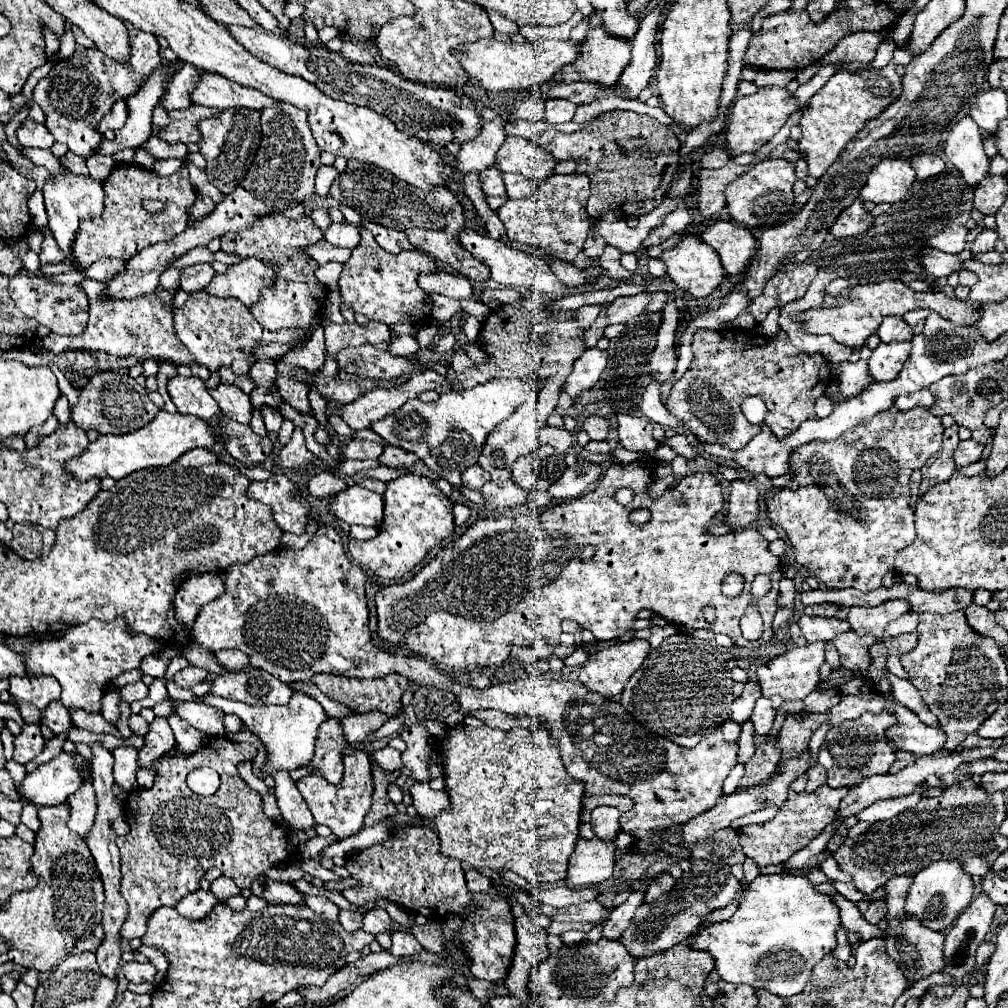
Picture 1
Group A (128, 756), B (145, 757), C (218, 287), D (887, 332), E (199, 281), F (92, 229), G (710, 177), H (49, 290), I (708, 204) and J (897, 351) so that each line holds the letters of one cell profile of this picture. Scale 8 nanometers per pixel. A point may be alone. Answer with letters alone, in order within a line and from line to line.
A
B
C
D
E
F
G I
H
J

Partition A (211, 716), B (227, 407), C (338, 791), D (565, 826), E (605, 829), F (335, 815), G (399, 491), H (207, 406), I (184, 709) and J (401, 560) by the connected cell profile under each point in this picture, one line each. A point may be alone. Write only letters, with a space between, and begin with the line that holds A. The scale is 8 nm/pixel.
A I
B
C F
D
E
G J
H

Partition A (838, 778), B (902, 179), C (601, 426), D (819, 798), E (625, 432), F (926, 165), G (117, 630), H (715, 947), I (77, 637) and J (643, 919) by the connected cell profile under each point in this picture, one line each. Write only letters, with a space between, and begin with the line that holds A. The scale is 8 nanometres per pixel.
A
B
C
D
E
F
G I
H
J

